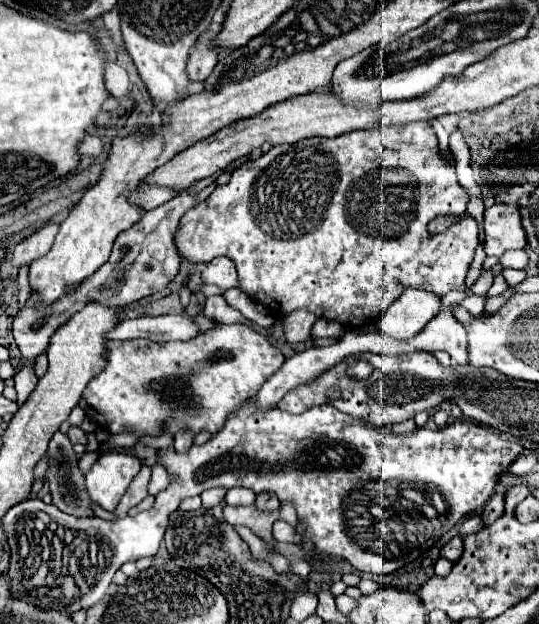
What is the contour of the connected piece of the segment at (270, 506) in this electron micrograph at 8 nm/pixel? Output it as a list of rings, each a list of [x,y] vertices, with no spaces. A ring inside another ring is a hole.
[[[259,495],[259,497],[255,499],[255,507],[257,507],[259,511],[277,511],[279,501],[275,499],[275,495]]]

